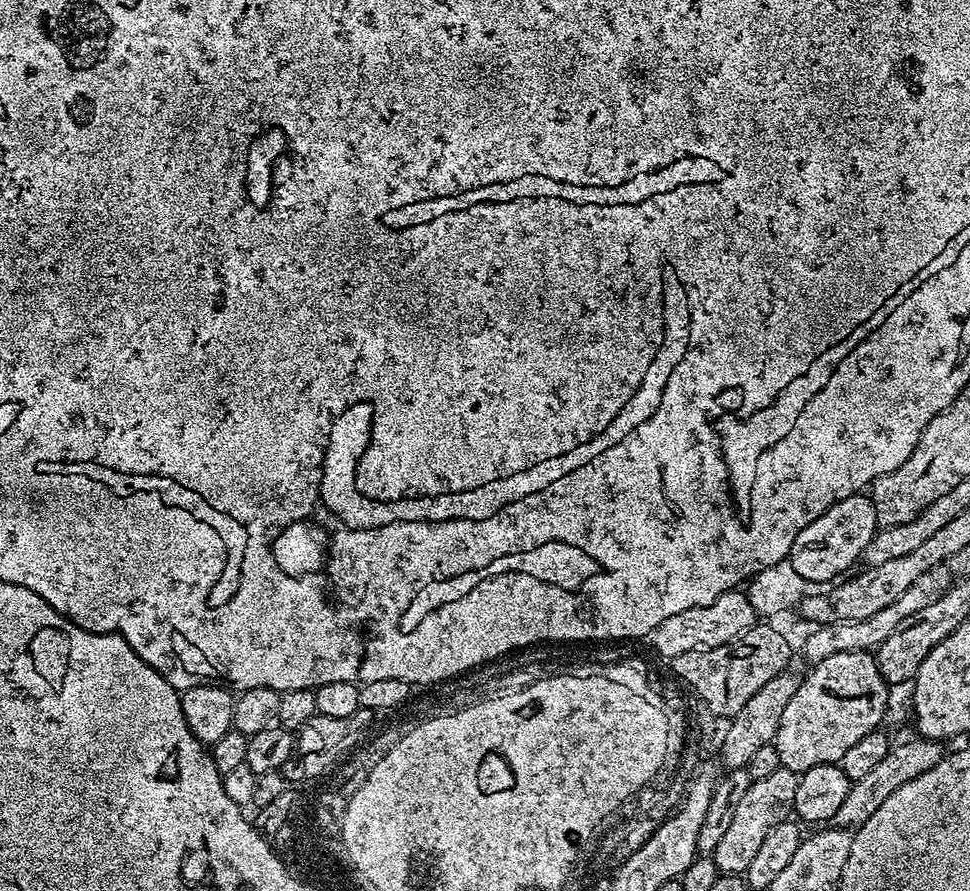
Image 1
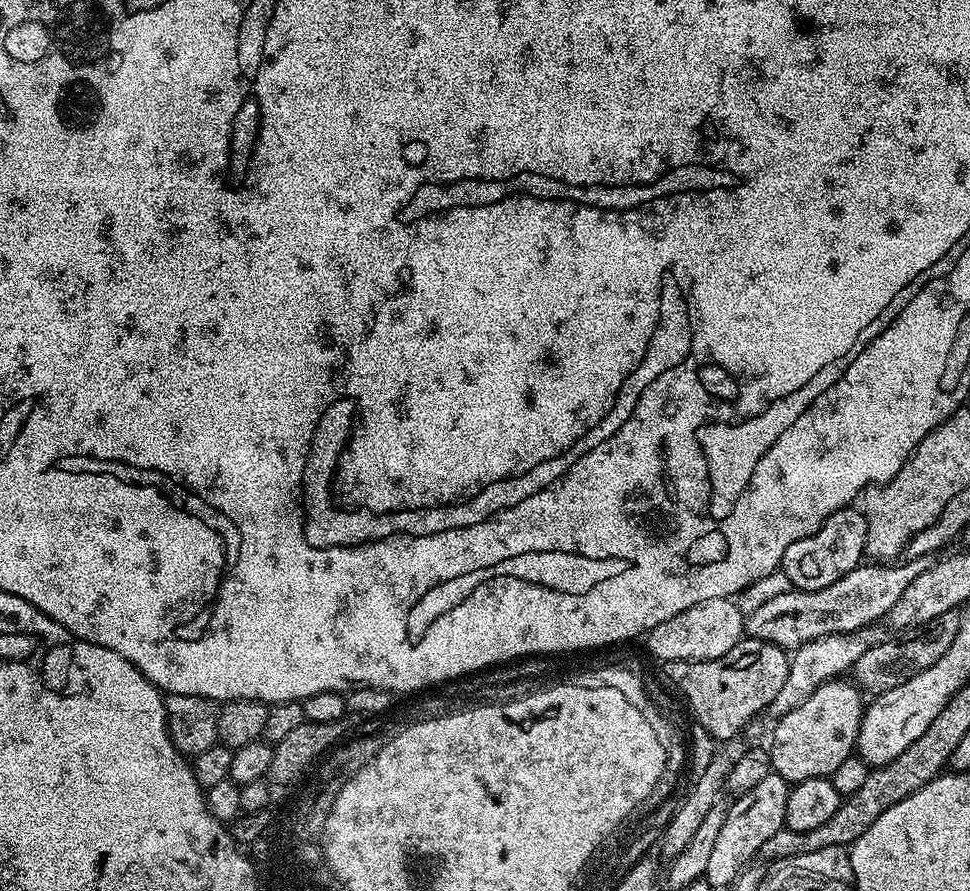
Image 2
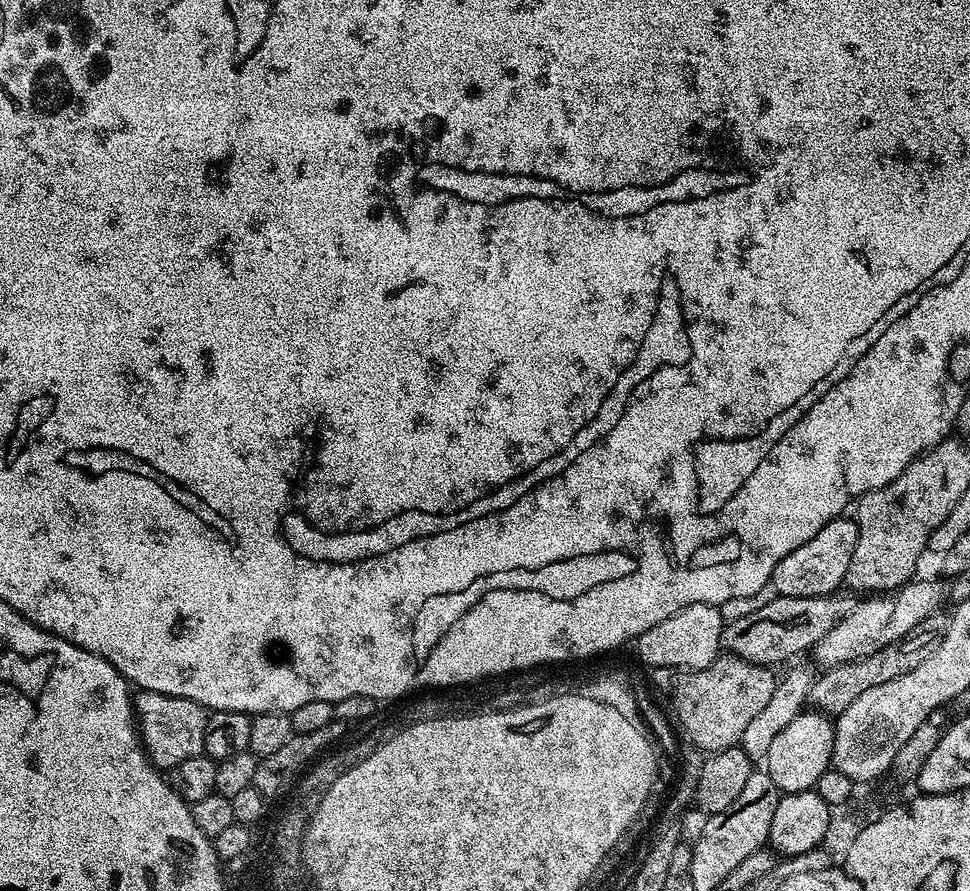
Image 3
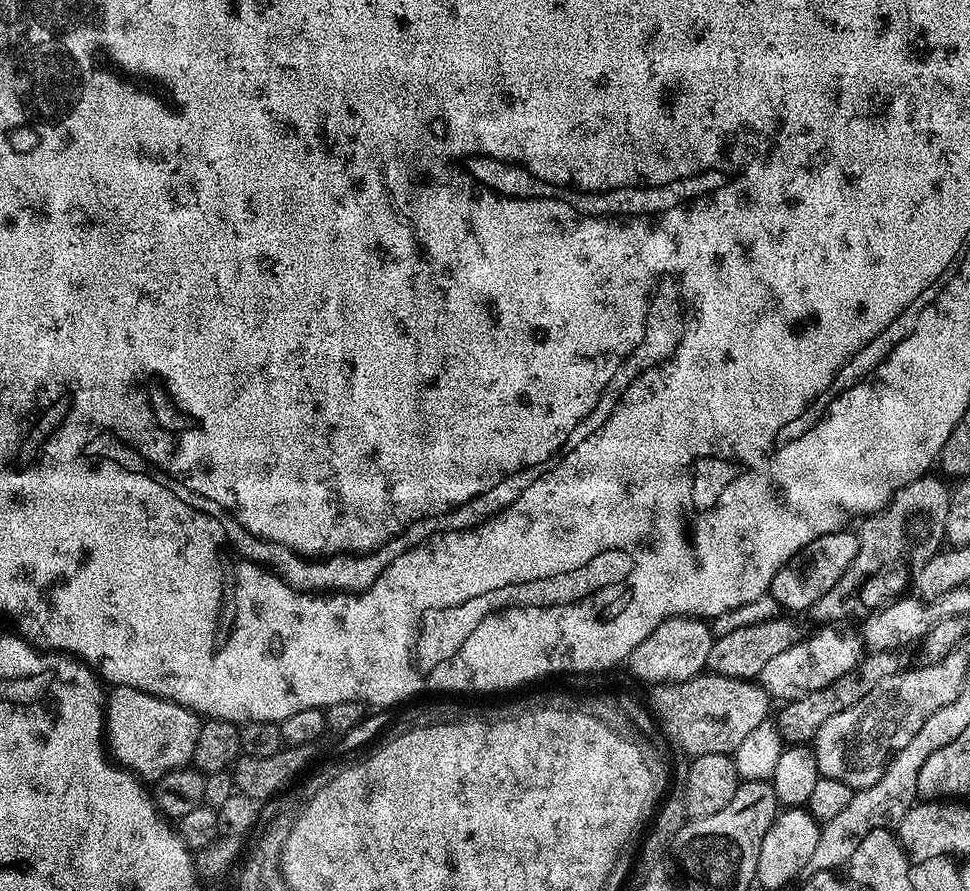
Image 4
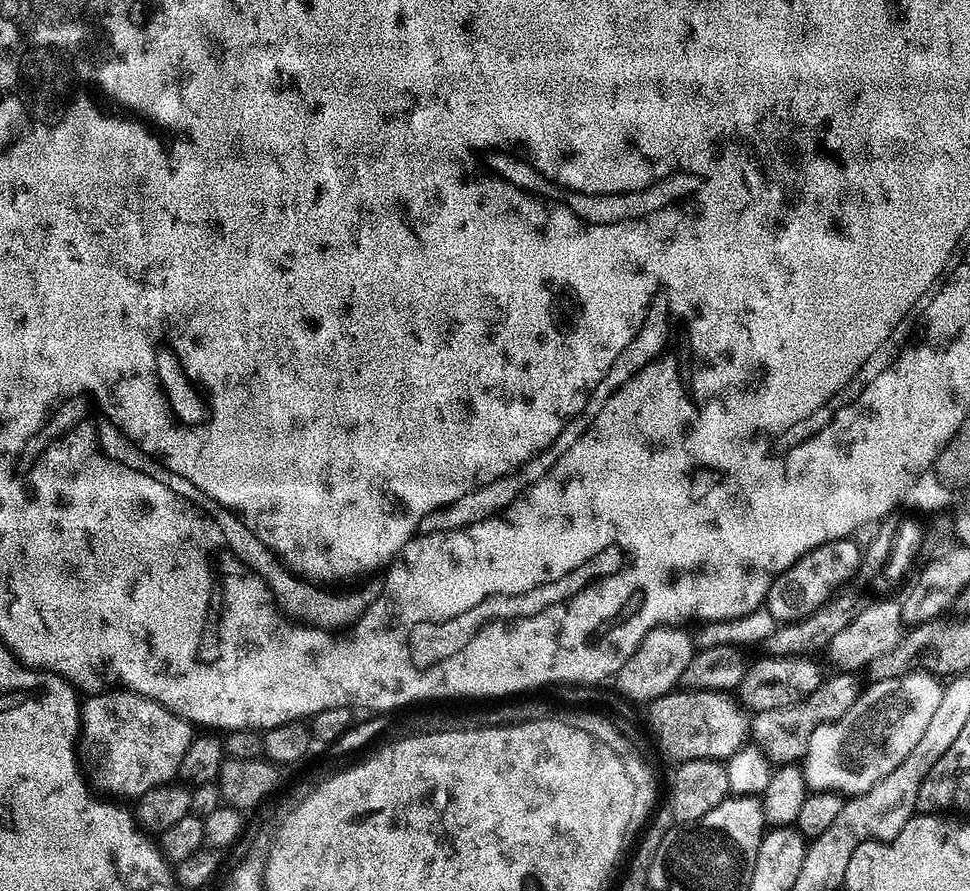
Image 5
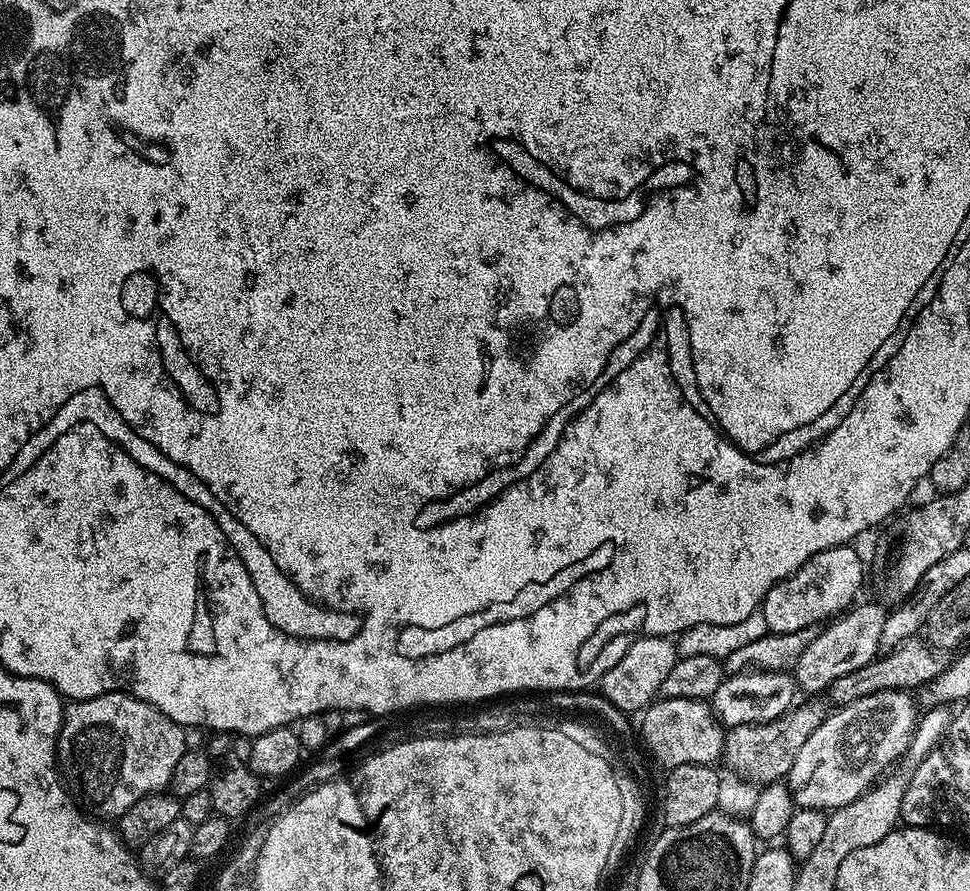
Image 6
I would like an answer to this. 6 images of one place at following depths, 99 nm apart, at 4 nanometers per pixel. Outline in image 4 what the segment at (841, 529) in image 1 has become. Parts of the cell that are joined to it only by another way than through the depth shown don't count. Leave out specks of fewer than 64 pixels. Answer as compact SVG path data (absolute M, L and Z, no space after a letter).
M852 530L831 532L810 542L795 558L780 568L778 574L774 574L770 595L779 602L785 613L807 613L818 602L818 598L822 598L822 594L826 594L826 590L830 590L830 586L842 578L842 574L846 574L850 562L854 562L854 554L858 554L859 545L859 535Z

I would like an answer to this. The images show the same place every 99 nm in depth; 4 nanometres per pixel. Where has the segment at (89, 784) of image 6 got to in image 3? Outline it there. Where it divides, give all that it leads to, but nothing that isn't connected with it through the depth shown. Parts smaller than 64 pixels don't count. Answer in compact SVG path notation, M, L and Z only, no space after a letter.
M140 690L134 696L134 711L138 717L140 738L144 741L144 748L157 768L170 770L178 766L178 762L186 762L186 758L204 755L206 722L210 712L198 702L190 702L186 698L170 694Z

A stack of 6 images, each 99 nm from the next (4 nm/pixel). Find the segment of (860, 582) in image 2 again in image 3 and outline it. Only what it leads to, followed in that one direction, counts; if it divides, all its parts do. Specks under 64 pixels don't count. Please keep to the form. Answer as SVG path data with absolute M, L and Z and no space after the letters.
M840 594L815 596L814 598L794 598L793 596L777 596L762 610L754 610L754 614L746 614L746 618L731 621L725 627L723 647L731 655L742 658L746 662L777 666L791 656L800 656L811 650L819 640L826 638L838 622L847 615L850 602Z

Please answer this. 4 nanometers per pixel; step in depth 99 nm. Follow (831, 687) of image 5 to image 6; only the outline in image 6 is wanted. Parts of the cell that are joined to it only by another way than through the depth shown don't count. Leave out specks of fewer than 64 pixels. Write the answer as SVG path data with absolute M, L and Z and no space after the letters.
M812 698L809 704L803 702L783 712L777 720L771 720L765 724L743 724L727 729L724 738L723 763L728 763L733 773L751 781L756 786L765 784L775 784L783 781L788 775L790 766L794 766L794 758L798 758L798 750L805 744L806 738L830 714L827 703L823 704L823 699Z

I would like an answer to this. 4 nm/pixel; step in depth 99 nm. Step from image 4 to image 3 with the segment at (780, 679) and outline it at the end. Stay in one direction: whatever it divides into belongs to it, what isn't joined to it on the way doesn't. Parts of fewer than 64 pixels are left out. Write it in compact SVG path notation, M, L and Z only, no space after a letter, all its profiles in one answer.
M920 579L909 580L895 595L866 598L862 604L855 603L842 618L842 622L838 622L838 626L834 626L834 630L830 630L826 638L822 638L811 648L810 656L821 664L821 669L827 670L839 664L861 660L886 646L903 641L913 633L913 628L926 619L944 600L943 579Z

